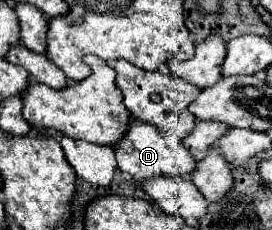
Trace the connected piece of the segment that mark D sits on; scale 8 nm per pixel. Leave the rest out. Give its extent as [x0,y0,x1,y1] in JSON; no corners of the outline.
[115,119,197,183]

